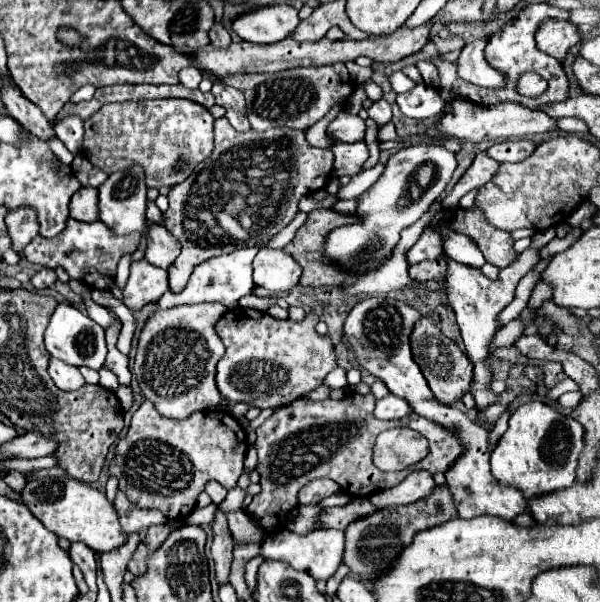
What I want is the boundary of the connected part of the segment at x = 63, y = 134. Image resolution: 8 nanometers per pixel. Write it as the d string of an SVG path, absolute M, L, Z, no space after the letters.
M68 115L58 123L52 123L52 129L56 131L56 137L66 145L68 151L80 153L82 151L82 125L84 121L76 115Z

